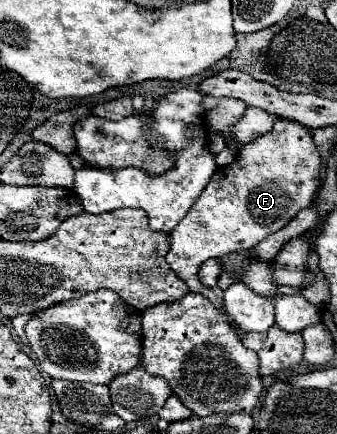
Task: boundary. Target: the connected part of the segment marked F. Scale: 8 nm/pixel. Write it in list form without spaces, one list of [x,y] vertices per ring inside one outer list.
[[[277,119],[269,133],[247,143],[235,155],[231,165],[215,171],[201,197],[171,231],[171,249],[165,257],[169,267],[193,293],[205,295],[227,317],[239,339],[243,339],[245,333],[227,315],[223,307],[223,291],[217,286],[205,287],[199,281],[199,265],[211,257],[219,259],[229,253],[251,249],[267,235],[283,229],[301,209],[311,205],[319,189],[319,167],[321,157],[311,139],[311,131],[297,121]]]

